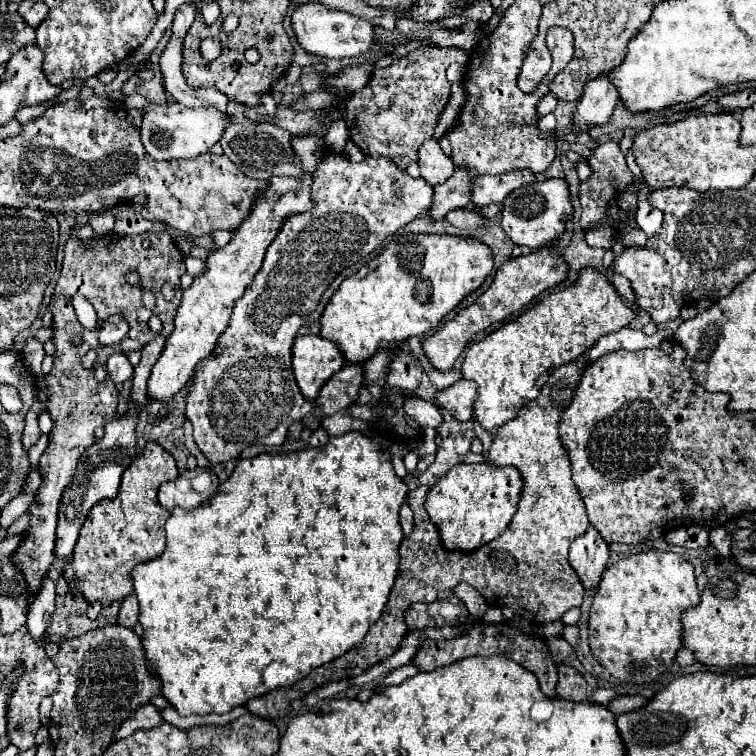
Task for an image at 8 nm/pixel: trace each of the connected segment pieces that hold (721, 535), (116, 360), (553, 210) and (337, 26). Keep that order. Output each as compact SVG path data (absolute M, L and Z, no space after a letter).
M723 526L716 527L710 530L709 541L710 543L731 563L736 563L735 558L730 557L730 541L731 538L728 537L729 534Z
M113 353L107 359L105 369L107 369L107 373L109 373L113 383L125 383L133 375L133 365L129 363L127 355L123 355L123 353Z
M545 179L543 183L535 181L507 195L507 199L503 201L503 209L501 209L501 217L503 217L501 229L509 235L509 239L515 245L529 247L531 251L535 251L539 247L547 247L551 241L563 235L565 231L563 219L569 217L571 213L573 213L573 207L569 201L569 189L563 179Z
M309 3L301 5L291 15L291 27L299 41L299 45L317 57L327 59L343 59L343 57L357 57L367 53L373 45L373 25L351 15L345 11L335 11L325 7L323 3Z

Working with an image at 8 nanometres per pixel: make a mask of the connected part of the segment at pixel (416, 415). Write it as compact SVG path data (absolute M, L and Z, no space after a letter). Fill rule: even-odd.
M407 399L407 403L403 405L405 413L415 419L421 427L433 427L433 429L439 429L441 423L443 423L443 415L439 411L437 405L433 405L431 401L425 401L425 399Z

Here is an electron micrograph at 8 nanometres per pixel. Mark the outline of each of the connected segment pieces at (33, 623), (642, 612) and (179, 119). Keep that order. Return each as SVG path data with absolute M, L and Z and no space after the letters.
M43 579L43 587L39 587L39 595L35 595L35 599L31 601L27 615L27 627L35 639L47 637L47 627L53 609L55 609L55 583L51 579Z
M641 551L611 563L589 613L591 653L615 679L651 683L673 665L675 653L681 649L681 613L697 603L693 565L675 553Z
M151 105L153 109L143 113L141 141L153 159L195 159L209 153L209 149L223 137L227 125L233 121L229 111L219 109L189 109L175 105Z

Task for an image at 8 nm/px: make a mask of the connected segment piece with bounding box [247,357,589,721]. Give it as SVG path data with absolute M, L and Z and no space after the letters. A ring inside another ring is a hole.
M583 357L557 367L551 373L549 381L543 385L539 397L533 399L533 403L527 403L517 413L515 419L507 421L497 429L497 437L489 449L487 461L493 467L503 467L503 465L517 467L525 485L519 495L517 513L511 519L507 531L499 539L475 549L473 553L445 551L439 541L439 531L429 521L429 515L423 507L429 489L417 487L415 491L411 491L407 501L415 513L415 527L413 533L405 535L401 541L399 573L393 591L389 595L387 607L383 609L379 621L371 625L357 651L351 649L339 659L317 667L309 677L301 679L289 689L277 689L267 695L251 699L247 703L247 709L253 715L271 721L285 719L289 715L289 703L305 697L311 689L321 687L329 681L357 677L371 665L381 663L385 657L395 653L395 649L399 647L399 643L407 633L407 625L405 625L407 607L411 603L431 603L437 599L435 593L453 591L457 583L469 583L473 589L479 591L479 595L487 601L487 605L509 607L515 613L523 615L525 619L537 623L557 621L567 609L579 607L583 603L585 589L579 583L577 573L567 561L567 551L573 539L583 535L583 531L587 531L589 519L587 519L583 499L579 497L575 483L571 479L571 463L563 443L559 441L559 427L557 427L561 411L567 409L567 405L573 399L575 385L579 383L583 369L585 369Z

